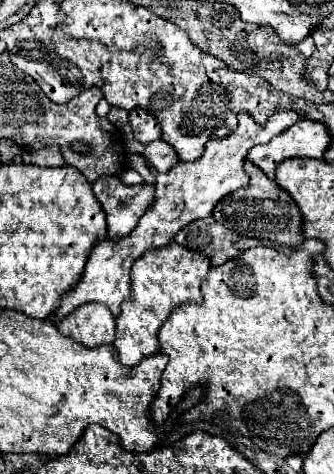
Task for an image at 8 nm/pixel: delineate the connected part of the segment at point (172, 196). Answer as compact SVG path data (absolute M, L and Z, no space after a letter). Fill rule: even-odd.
M285 110L276 112L264 126L261 126L247 112L241 112L239 126L235 128L235 132L231 132L223 140L211 138L205 144L205 152L199 160L177 162L173 166L173 170L169 170L167 174L155 172L155 180L157 180L155 200L151 202L147 212L141 216L135 230L117 242L103 240L93 248L93 252L89 254L87 266L85 266L85 276L81 278L83 282L79 282L71 292L65 294L65 298L59 306L59 314L55 314L55 316L65 318L75 308L79 308L81 304L87 304L87 302L103 302L117 316L121 310L121 302L131 296L129 270L131 270L133 262L147 250L167 246L183 226L187 226L189 222L193 222L197 218L211 216L213 206L223 196L231 194L237 188L247 186L247 174L243 170L245 154L253 146L269 142L274 136L279 135L300 119L302 119L301 114Z

